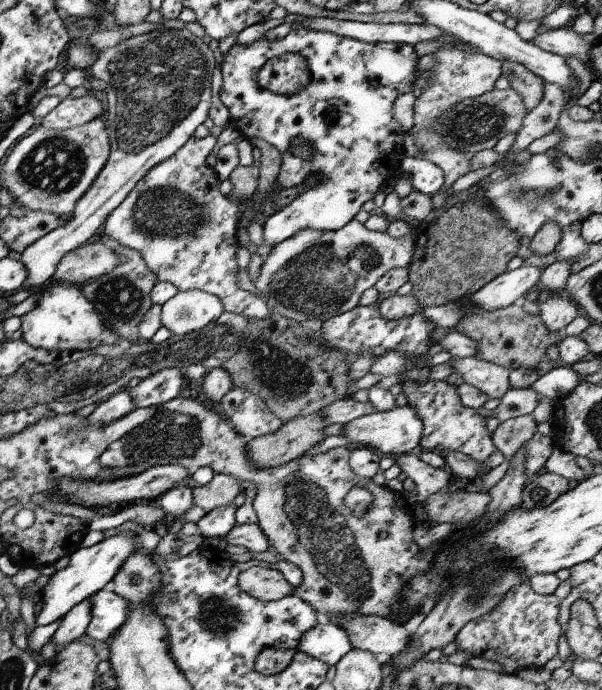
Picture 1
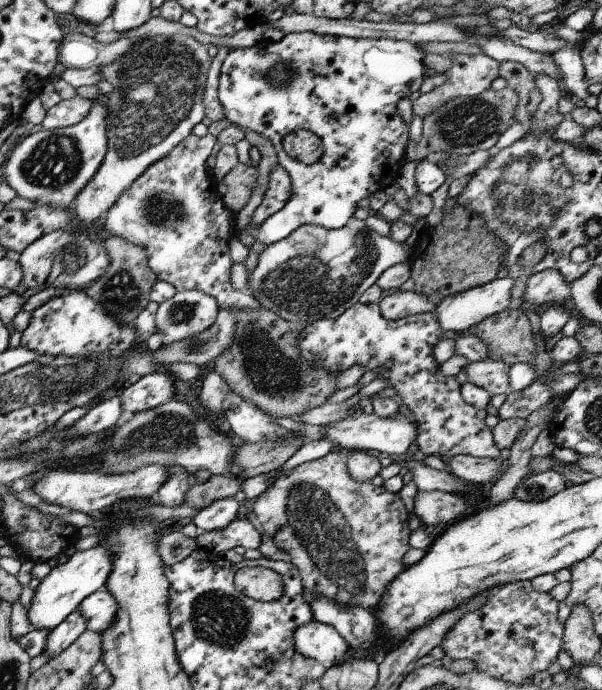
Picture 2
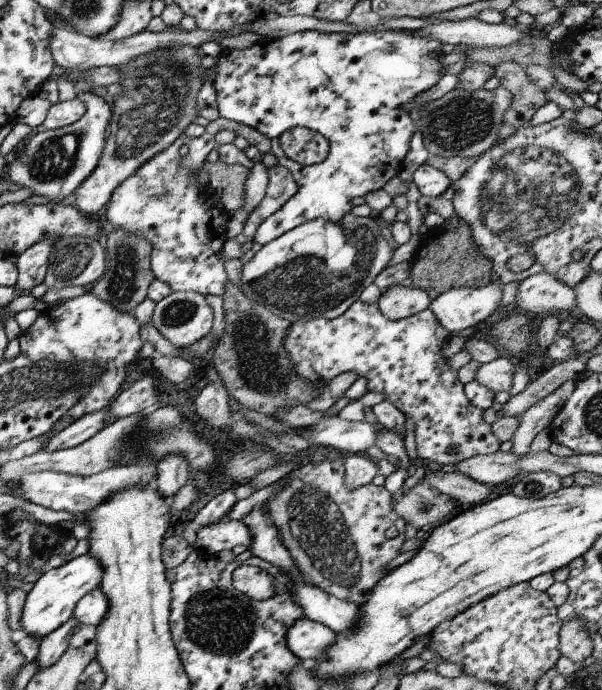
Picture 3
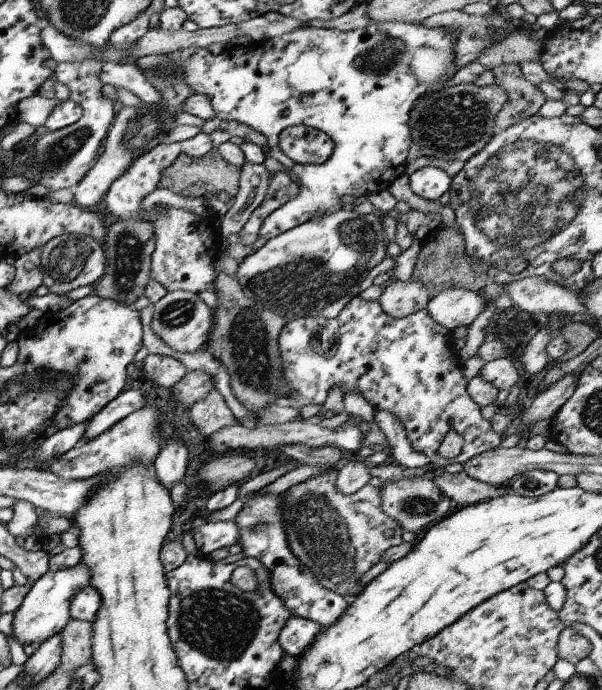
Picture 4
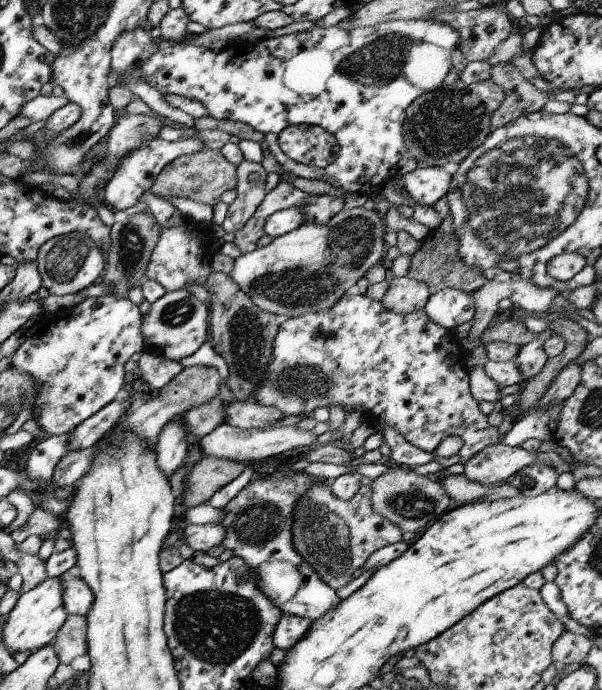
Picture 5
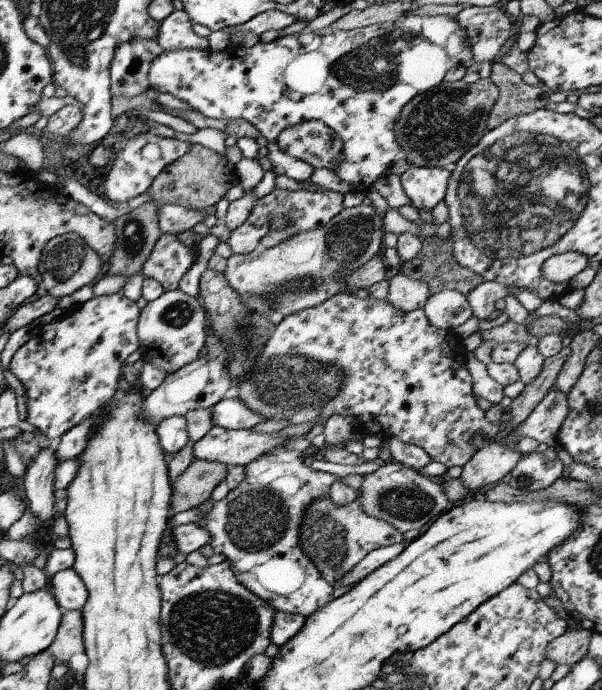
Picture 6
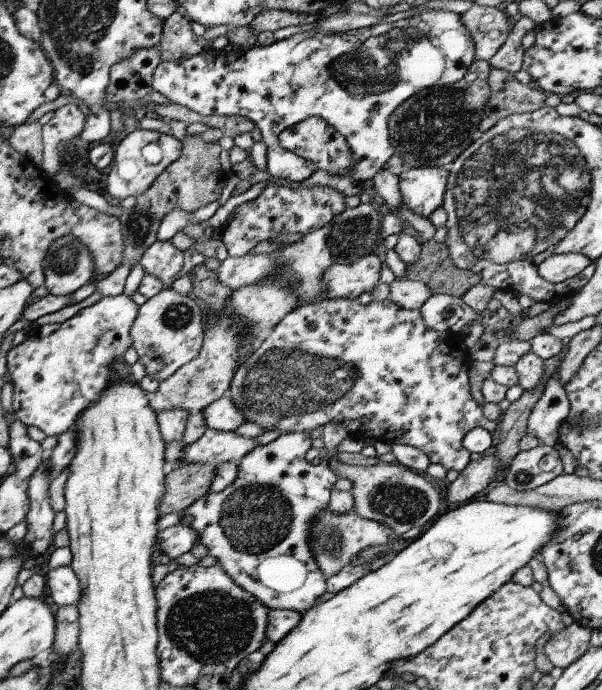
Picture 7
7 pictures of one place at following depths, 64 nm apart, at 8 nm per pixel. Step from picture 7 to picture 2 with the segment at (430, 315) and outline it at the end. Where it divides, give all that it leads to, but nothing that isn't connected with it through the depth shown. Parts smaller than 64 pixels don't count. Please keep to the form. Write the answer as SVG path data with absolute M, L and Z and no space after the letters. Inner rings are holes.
M506 275L503 278L499 278L499 280L493 279L484 285L477 284L469 290L463 290L463 292L447 294L435 304L435 308L432 310L433 316L435 316L435 320L437 320L442 330L445 331L450 330L457 333L468 328L473 328L473 326L479 324L479 321L507 309L509 300L511 300L509 292L511 292L513 284L515 284L515 280Z

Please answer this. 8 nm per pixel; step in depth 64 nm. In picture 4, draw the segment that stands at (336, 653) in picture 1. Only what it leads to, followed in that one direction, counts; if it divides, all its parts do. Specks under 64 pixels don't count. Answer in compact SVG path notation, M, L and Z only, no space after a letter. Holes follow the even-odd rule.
M289 616L277 636L277 644L283 652L294 657L299 656L303 654L303 650L307 650L307 646L321 630L321 625L312 620Z

